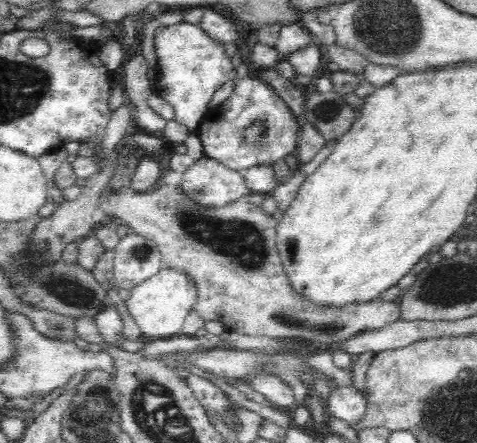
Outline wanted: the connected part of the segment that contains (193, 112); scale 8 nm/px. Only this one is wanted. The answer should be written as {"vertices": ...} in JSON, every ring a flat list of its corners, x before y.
{"vertices":[[180,21,174,25,159,25,154,30,156,52,154,92,174,109,174,120,195,133,201,120,211,110,214,92,228,80,236,78,236,70,223,44,208,36,197,23]]}

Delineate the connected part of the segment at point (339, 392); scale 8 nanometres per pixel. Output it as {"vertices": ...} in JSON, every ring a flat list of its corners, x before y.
{"vertices":[[338,387,331,390,326,407,336,418,355,427,367,413,367,397,355,387]]}

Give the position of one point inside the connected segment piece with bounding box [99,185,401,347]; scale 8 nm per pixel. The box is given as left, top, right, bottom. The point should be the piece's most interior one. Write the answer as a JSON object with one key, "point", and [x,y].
{"point":[240,283]}

